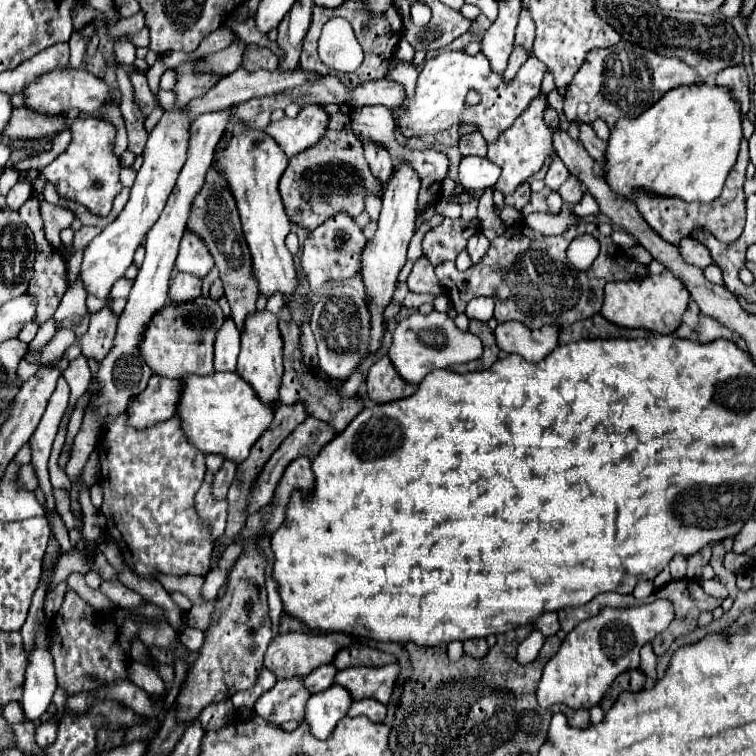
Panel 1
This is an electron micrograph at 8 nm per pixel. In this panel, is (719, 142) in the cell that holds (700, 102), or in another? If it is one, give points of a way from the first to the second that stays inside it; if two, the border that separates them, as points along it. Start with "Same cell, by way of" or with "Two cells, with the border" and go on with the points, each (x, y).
Same cell, by way of (706, 142)

